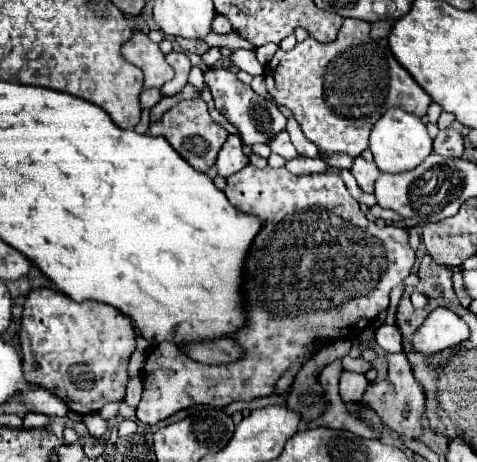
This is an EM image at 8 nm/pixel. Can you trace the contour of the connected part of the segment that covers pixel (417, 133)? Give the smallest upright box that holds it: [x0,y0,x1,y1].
[370,108,432,172]

